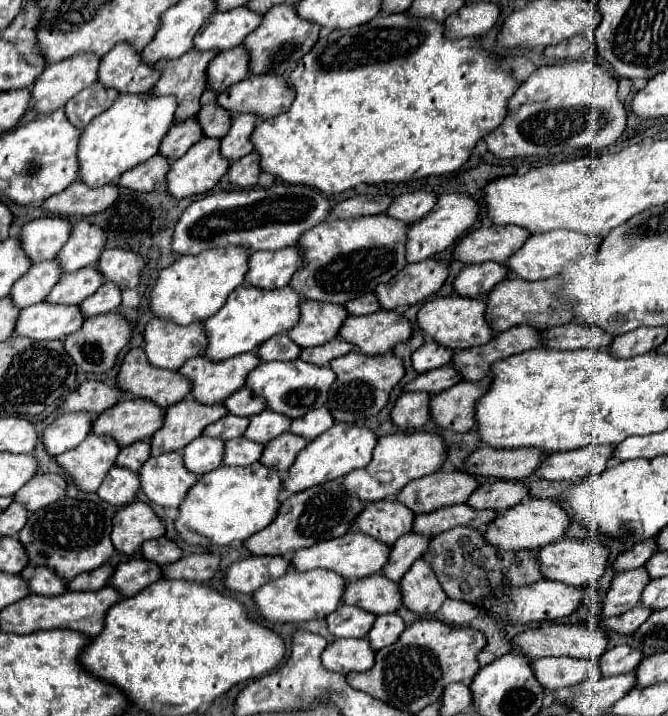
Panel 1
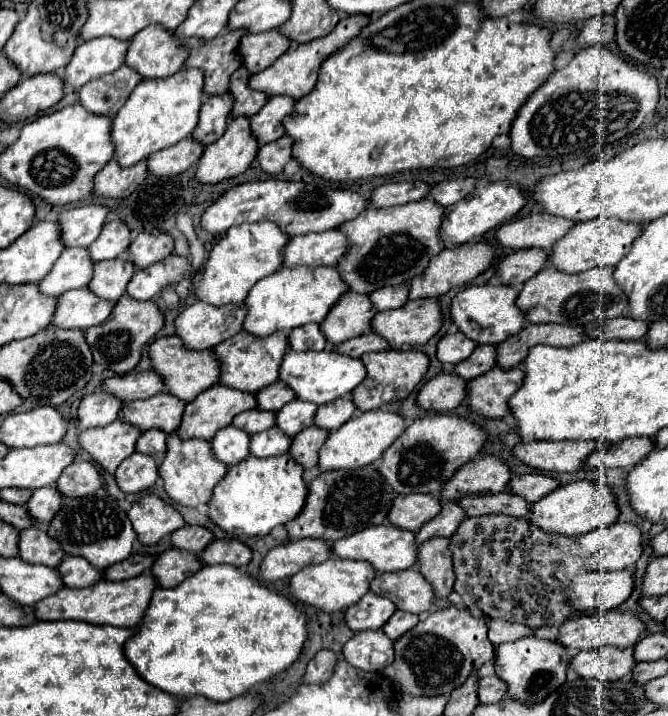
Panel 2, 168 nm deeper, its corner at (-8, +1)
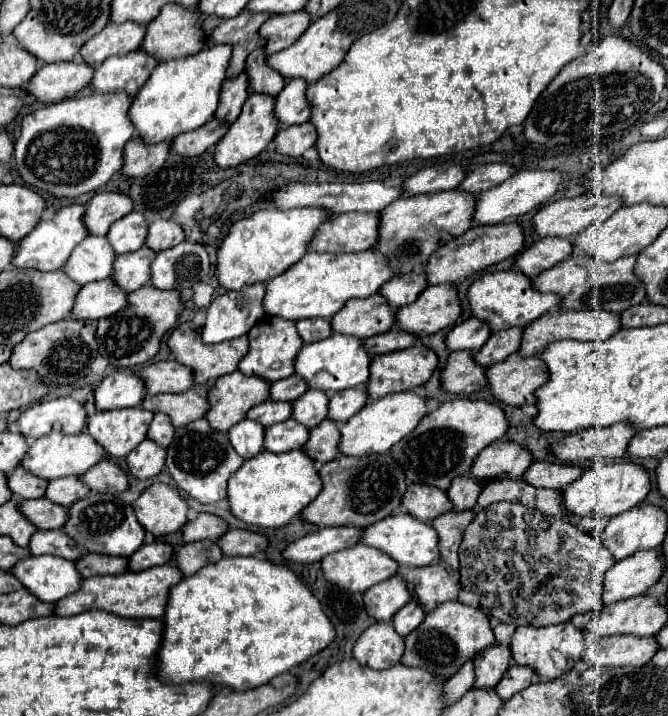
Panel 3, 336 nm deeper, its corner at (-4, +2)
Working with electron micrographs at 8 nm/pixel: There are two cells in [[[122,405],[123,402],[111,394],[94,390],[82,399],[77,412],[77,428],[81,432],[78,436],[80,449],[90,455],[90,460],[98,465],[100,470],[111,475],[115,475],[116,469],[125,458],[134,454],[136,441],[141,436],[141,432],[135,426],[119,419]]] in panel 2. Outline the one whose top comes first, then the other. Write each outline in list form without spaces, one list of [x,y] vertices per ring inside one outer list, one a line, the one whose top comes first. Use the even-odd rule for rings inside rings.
[[[94,390],[86,395],[77,412],[77,428],[84,432],[89,428],[102,427],[119,419],[123,402],[104,391]]]
[[[116,419],[106,426],[81,432],[78,444],[100,470],[115,475],[120,463],[134,454],[136,441],[140,436],[141,432],[135,426]]]

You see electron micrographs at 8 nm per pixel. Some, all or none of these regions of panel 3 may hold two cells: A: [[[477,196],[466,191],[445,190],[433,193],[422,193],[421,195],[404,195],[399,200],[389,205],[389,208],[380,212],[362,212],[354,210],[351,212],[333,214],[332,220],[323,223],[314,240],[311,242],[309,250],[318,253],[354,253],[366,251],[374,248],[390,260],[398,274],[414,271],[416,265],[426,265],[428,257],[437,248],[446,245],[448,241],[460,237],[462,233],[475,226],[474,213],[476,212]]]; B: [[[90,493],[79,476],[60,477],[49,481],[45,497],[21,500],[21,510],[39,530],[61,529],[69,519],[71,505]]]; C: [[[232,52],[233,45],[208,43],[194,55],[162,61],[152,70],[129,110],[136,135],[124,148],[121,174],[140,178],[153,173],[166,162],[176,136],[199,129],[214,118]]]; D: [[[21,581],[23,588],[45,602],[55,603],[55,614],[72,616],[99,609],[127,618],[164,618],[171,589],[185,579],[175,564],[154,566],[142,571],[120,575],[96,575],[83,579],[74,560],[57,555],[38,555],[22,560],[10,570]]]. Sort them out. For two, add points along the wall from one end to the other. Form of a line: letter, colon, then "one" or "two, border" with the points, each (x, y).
A: two, border (379, 212), (378, 240), (374, 247)
B: two, border (45, 497), (57, 502), (69, 507)
C: two, border (136, 135), (150, 143), (168, 139), (171, 141)
D: two, border (83, 579), (77, 591), (64, 596), (55, 603)

